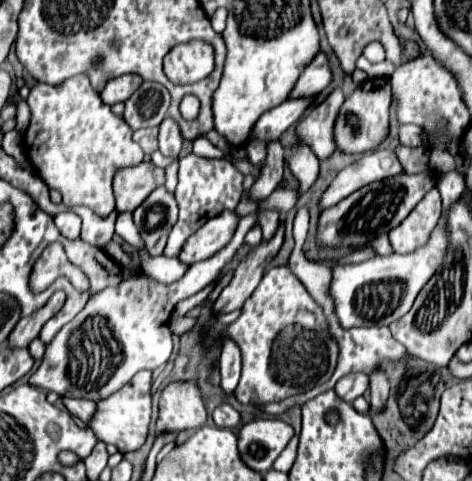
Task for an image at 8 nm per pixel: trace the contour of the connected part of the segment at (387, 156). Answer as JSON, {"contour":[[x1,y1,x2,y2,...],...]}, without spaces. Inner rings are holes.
{"contour":[[387,149,371,151,363,155,359,161,355,161,353,165,349,165,347,169,343,169,333,179,333,183,329,185,329,189,321,199,321,207,323,209,331,207,341,199,345,199,347,195,351,195,353,191,357,191,359,187,365,187,373,181,381,181,385,177,401,175,401,173,403,173,403,165,399,163,395,151,387,151]]}

